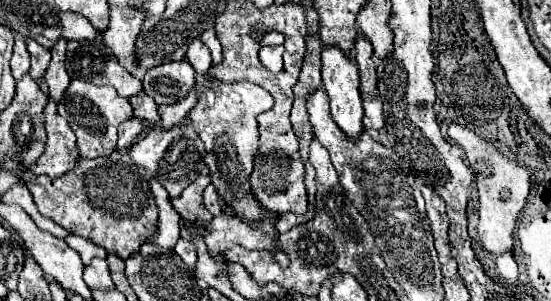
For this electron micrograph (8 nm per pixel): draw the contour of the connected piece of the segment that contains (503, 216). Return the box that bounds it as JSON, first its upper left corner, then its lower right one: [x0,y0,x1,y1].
[448,122,530,254]

